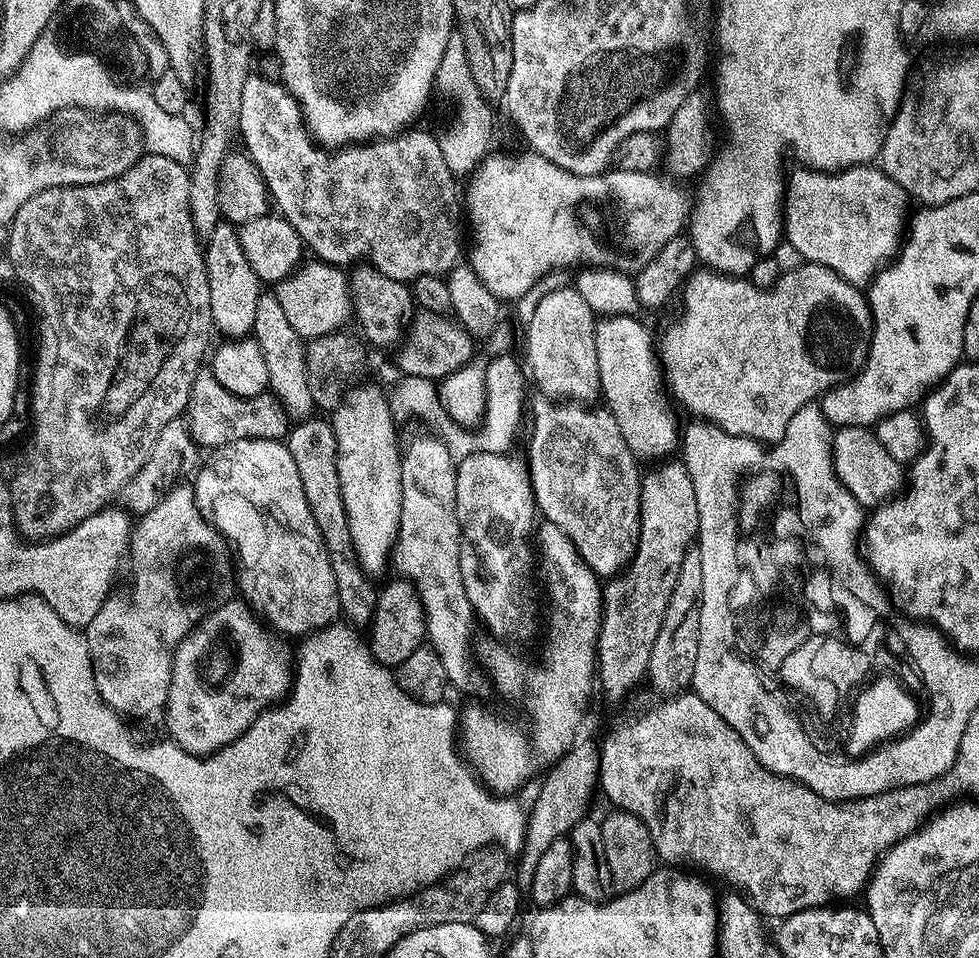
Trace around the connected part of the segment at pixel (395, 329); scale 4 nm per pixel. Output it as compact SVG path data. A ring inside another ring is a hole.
M360 262L351 269L352 306L355 323L360 323L359 331L363 339L373 349L395 349L399 345L414 312L414 301L411 287L403 280L386 278L377 268L367 262Z

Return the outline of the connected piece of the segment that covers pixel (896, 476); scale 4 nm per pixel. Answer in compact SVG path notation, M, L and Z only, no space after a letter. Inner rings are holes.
M846 426L833 431L832 468L842 486L846 486L850 494L854 494L860 507L865 510L871 510L892 499L906 484L905 465L886 452L875 431L868 426Z

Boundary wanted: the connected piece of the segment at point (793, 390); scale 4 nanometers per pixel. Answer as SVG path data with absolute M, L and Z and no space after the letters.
M800 262L797 265L797 268L792 268L789 272L787 269L780 275L778 282L772 288L759 288L752 284L751 279L726 276L723 272L711 270L697 270L684 281L682 285L684 305L680 308L680 317L661 336L658 336L658 355L669 397L681 409L684 407L692 418L717 424L728 434L745 436L747 440L755 440L761 445L776 446L784 437L784 431L790 418L794 418L794 414L798 414L798 410L802 410L802 406L819 401L824 393L851 380L864 367L872 345L872 312L868 308L867 295L857 285L846 282L837 272L826 266L807 262Z

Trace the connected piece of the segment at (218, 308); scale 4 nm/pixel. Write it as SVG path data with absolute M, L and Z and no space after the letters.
M221 222L215 226L215 230L206 238L205 244L206 270L210 282L210 314L212 315L212 327L217 333L221 332L224 338L244 338L251 333L254 326L254 313L258 307L258 298L262 294L262 281L254 269L250 267L249 259L242 250L239 231L235 225Z

